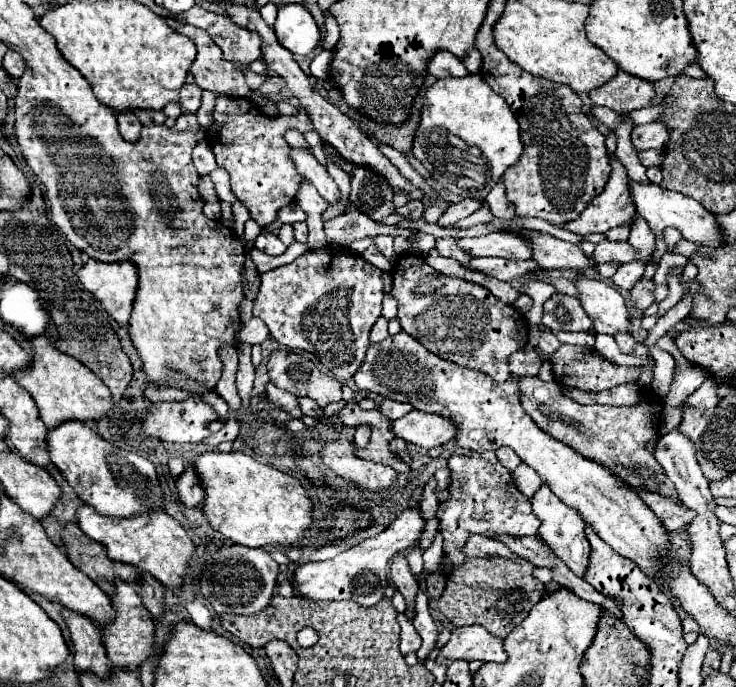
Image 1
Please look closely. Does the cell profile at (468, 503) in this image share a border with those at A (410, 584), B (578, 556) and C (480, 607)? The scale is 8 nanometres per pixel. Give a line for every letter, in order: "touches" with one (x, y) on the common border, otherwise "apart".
A: apart
B: touches (535, 516)
C: touches (458, 567)

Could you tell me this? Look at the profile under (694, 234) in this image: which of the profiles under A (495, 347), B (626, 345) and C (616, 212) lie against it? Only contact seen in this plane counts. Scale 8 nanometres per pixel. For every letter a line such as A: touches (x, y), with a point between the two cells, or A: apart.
A: apart
B: apart
C: touches (631, 198)

